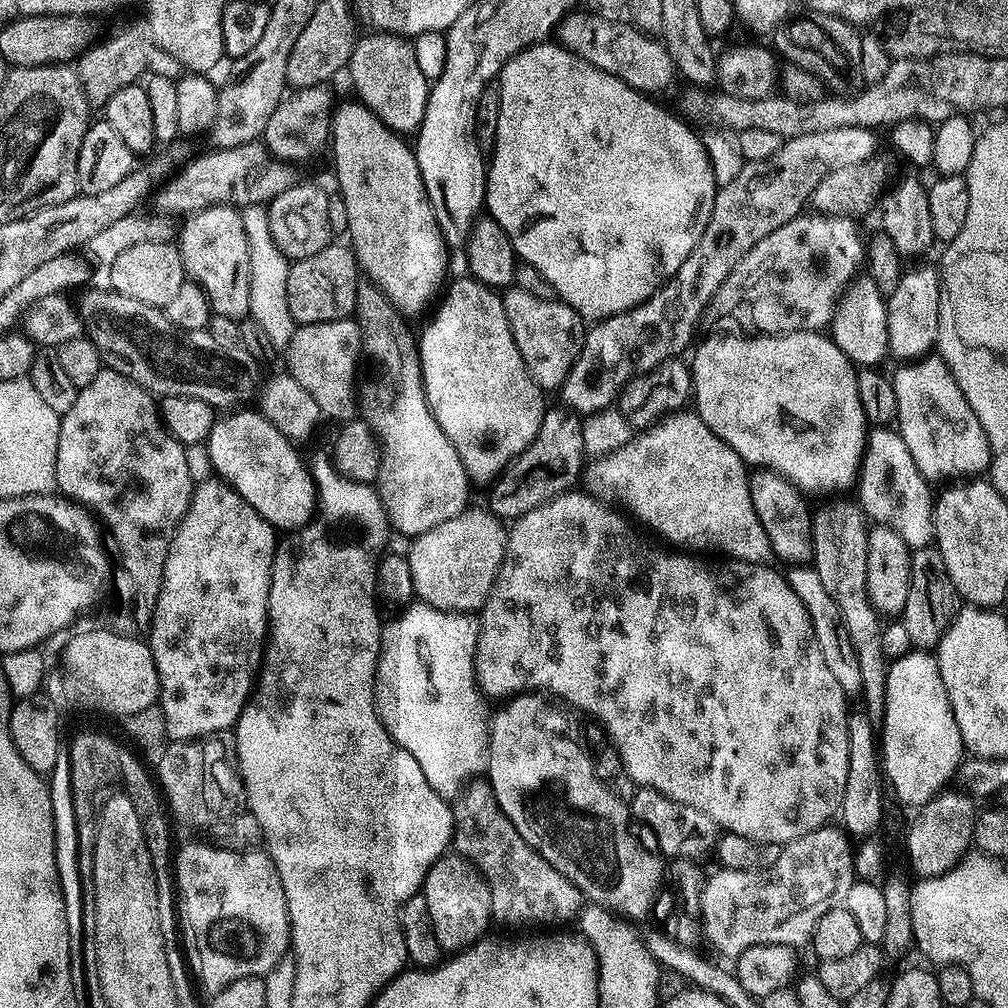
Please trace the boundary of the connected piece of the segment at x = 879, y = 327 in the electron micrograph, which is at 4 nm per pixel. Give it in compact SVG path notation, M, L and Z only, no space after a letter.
M868 274L857 275L844 289L832 314L830 339L853 365L880 366L884 359L889 359L888 305Z

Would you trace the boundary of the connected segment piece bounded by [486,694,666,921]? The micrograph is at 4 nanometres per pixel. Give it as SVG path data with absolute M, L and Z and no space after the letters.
M521 694L513 696L496 712L496 717L491 717L490 727L488 730L488 766L486 769L486 779L488 785L494 790L494 798L498 798L498 806L506 814L506 818L510 818L510 822L514 826L514 830L518 830L518 834L523 840L538 853L542 858L546 858L546 862L550 862L550 866L554 866L554 870L558 870L558 874L565 876L572 885L583 894L585 901L593 904L599 904L601 908L608 909L609 912L620 918L627 918L629 921L640 920L652 908L652 903L656 900L656 895L660 892L660 883L666 880L666 868L662 863L661 857L655 851L647 852L642 845L636 841L634 833L628 829L628 820L630 821L630 808L627 803L624 804L600 781L600 776L596 773L596 768L592 765L592 760L567 736L564 731L567 730L568 724L564 721L564 716L556 708L551 708L547 704L545 697L540 694Z

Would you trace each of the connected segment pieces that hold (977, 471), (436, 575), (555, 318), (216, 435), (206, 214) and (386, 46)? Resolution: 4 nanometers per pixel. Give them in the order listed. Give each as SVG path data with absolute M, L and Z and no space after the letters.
M929 354L917 362L900 366L896 373L891 373L890 379L894 398L898 398L896 424L900 437L906 442L914 457L914 466L918 466L925 480L960 482L989 471L994 449L943 358Z
M469 506L459 512L454 518L446 518L446 522L438 522L421 536L415 537L412 544L406 549L410 578L414 582L414 596L417 601L434 606L443 612L475 613L483 608L484 602L490 592L490 586L500 568L504 557L505 544L508 534L501 517L495 516L487 507L475 508Z
M515 286L509 287L502 299L514 342L522 354L526 370L541 390L559 389L582 350L585 321L563 300L538 298L538 294L526 294L526 290Z
M252 410L252 412L235 412L236 411L233 411L231 414L228 414L233 414L233 416L228 416L225 418L225 420L224 417L217 419L216 425L214 425L212 428L211 434L208 435L206 447L208 450L208 457L212 463L211 471L215 473L219 479L225 480L226 483L228 483L228 485L230 485L238 494L242 494L242 498L246 498L246 502L250 502L250 506L254 506L254 510L258 510L258 514L262 514L262 518L266 518L266 522L270 522L273 528L277 530L283 530L283 528L288 528L284 530L295 530L297 528L303 528L304 525L312 519L318 507L316 482L312 479L312 473L310 471L309 465L305 463L305 461L304 464L302 461L300 461L299 454L296 453L295 450L290 446L292 444L290 443L289 437L281 434L280 431L277 430L277 428L267 420L267 418L259 412L259 410Z
M213 206L187 217L178 232L178 247L185 273L207 294L209 301L240 300L250 298L250 254L246 246L246 232L242 230L240 212L232 206Z
M373 31L372 36L364 36L355 41L348 58L346 73L356 87L359 103L381 120L384 125L397 134L415 133L420 127L430 80L424 77L424 68L412 49L413 41L392 32Z

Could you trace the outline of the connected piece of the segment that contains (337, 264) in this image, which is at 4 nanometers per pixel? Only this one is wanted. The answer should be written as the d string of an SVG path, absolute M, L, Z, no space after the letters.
M329 242L318 254L291 261L286 274L286 302L297 325L330 323L351 317L355 310L355 294L362 281L356 254L347 243Z

